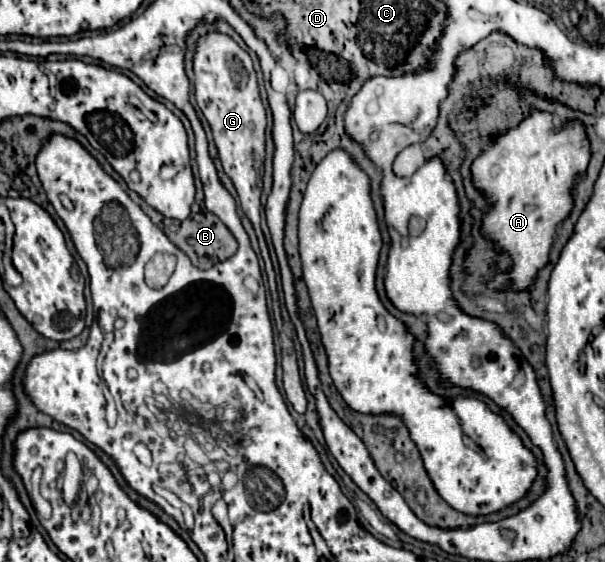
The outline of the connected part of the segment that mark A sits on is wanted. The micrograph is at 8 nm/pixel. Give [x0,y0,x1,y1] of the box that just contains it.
[474,113,588,289]

